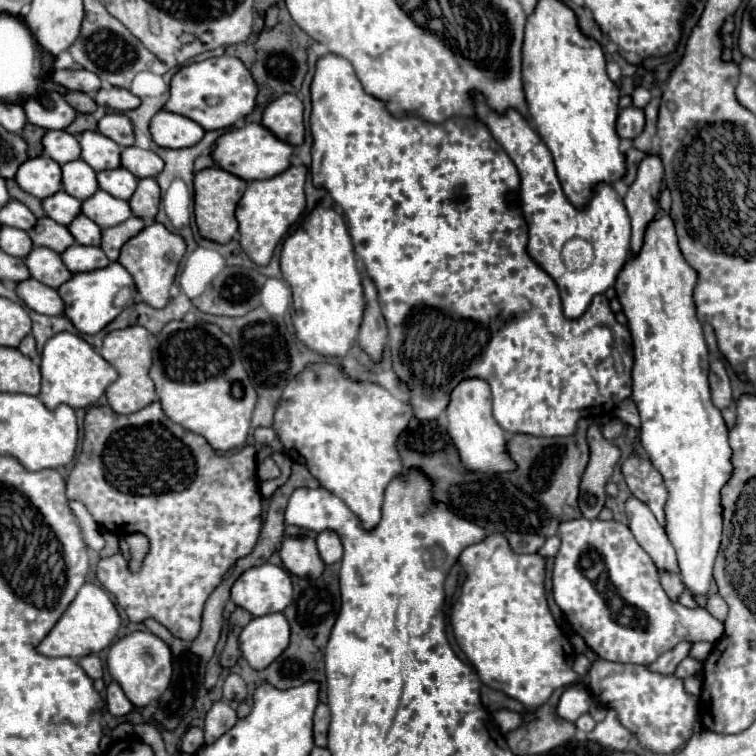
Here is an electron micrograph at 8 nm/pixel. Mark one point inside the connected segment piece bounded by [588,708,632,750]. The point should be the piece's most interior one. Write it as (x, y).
(609, 733)

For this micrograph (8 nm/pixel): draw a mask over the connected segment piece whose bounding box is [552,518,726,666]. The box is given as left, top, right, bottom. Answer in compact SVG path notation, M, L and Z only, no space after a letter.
M570 520L562 522L558 536L562 540L552 572L554 600L564 612L570 626L584 638L584 642L602 658L618 664L646 664L650 666L660 654L672 650L680 642L718 642L726 636L724 624L705 608L686 608L666 596L656 584L656 566L652 558L638 546L628 526L616 520Z

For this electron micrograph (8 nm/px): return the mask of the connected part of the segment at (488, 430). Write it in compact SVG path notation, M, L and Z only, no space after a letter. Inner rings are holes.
M462 380L458 388L450 394L450 404L446 408L448 418L448 434L454 440L462 464L468 470L478 472L508 472L514 470L516 464L506 452L506 434L498 428L498 422L492 416L492 396L490 384L486 380Z

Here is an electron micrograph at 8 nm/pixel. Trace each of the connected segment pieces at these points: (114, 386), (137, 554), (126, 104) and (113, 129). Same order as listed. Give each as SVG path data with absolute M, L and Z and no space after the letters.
M134 326L134 328L122 328L122 330L110 332L104 338L104 346L102 346L100 354L120 374L118 380L112 382L106 388L106 398L108 398L108 404L110 404L110 408L114 412L118 412L118 414L132 414L132 412L138 412L144 406L148 406L148 404L158 400L158 396L154 392L154 382L148 376L150 366L152 366L152 346L148 342L148 330L146 328Z
M126 534L126 542L132 552L132 562L128 564L128 568L132 572L138 572L142 568L142 560L146 558L146 552L150 550L150 540L146 540L146 536L142 534Z
M100 88L94 96L94 102L102 108L108 108L108 110L128 112L140 104L140 98L124 88Z
M106 114L98 120L98 132L114 140L118 146L132 146L134 144L134 132L132 124L124 114Z

